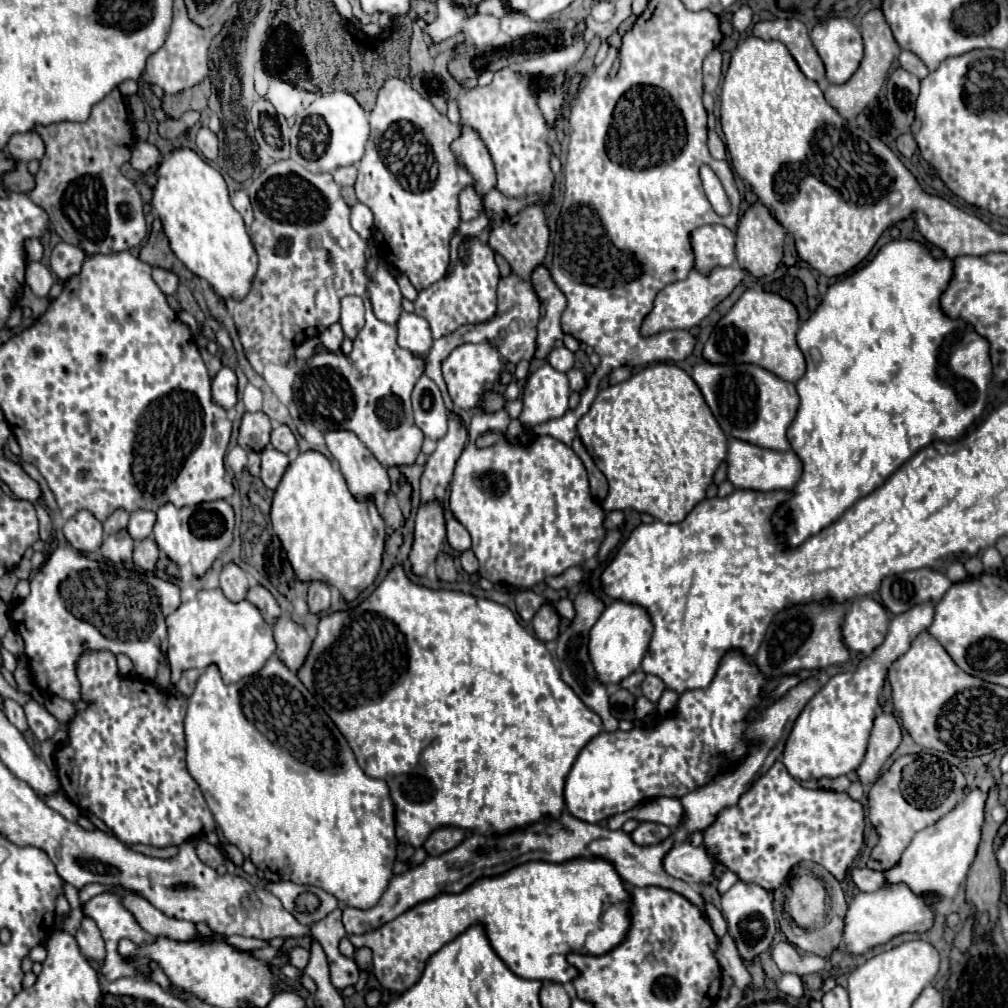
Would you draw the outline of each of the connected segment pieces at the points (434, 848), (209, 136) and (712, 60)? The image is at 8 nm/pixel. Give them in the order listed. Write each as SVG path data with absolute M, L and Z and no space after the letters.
M454 826L438 828L424 842L424 850L428 852L428 856L440 856L440 854L456 848L462 840L464 840L464 830L454 828Z
M206 126L200 128L200 132L196 136L196 144L198 144L200 152L204 154L204 158L216 160L216 156L218 156L218 138L210 128L206 128Z
M714 48L704 60L704 90L708 94L712 94L718 88L720 74L722 74L722 52Z

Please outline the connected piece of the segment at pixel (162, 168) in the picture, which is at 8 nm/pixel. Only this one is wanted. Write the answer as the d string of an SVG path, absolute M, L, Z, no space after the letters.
M176 148L160 162L156 178L152 208L162 220L176 258L196 276L208 280L220 298L244 298L258 268L258 256L242 216L230 204L228 186L222 174L194 150Z

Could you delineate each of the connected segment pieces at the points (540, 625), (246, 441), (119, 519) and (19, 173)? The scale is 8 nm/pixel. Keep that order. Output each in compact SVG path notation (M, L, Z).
M544 604L536 616L532 618L532 626L536 636L542 642L552 642L558 638L558 626L560 626L560 616L552 604Z
M246 412L240 426L240 442L256 452L260 452L270 442L270 418L264 412Z
M116 510L116 512L112 512L106 520L104 520L104 532L106 534L112 534L112 532L118 532L118 530L122 530L122 528L126 528L128 526L128 512L126 510Z
M18 162L16 172L4 174L4 188L8 192L32 192L36 186L34 176L28 172L28 164L26 162Z

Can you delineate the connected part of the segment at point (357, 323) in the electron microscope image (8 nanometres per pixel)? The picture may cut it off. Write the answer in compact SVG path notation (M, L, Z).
M346 296L342 300L342 316L340 316L342 330L346 338L354 340L356 334L364 326L364 300L360 296Z

